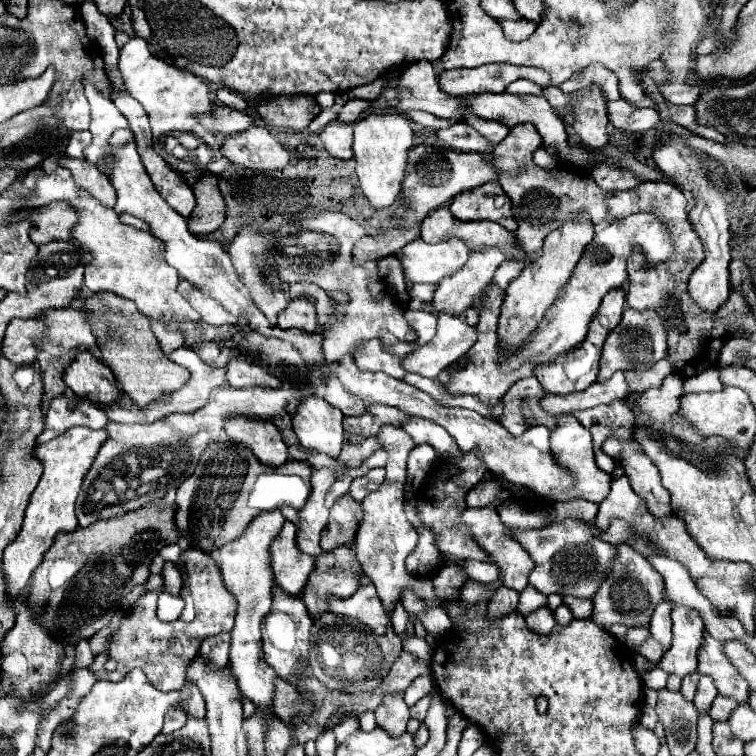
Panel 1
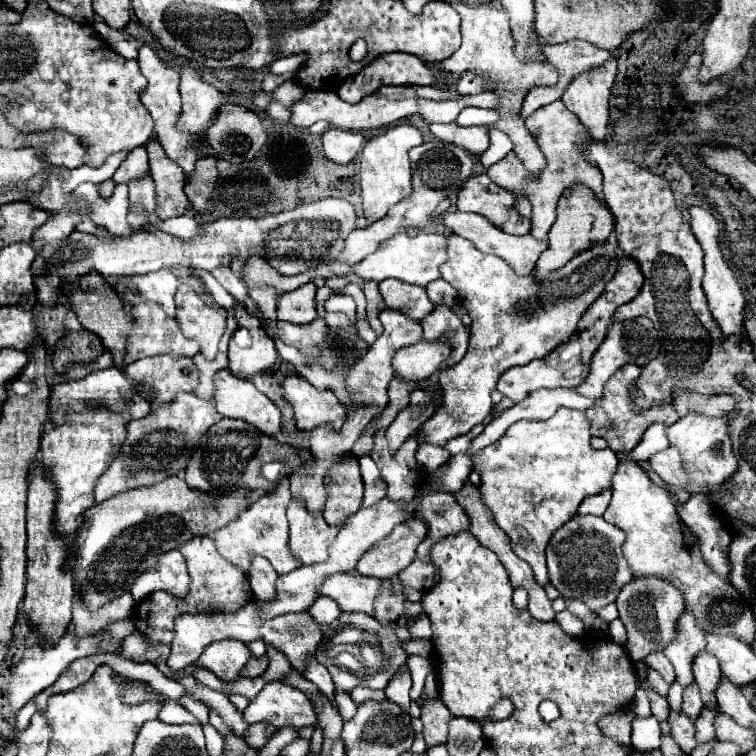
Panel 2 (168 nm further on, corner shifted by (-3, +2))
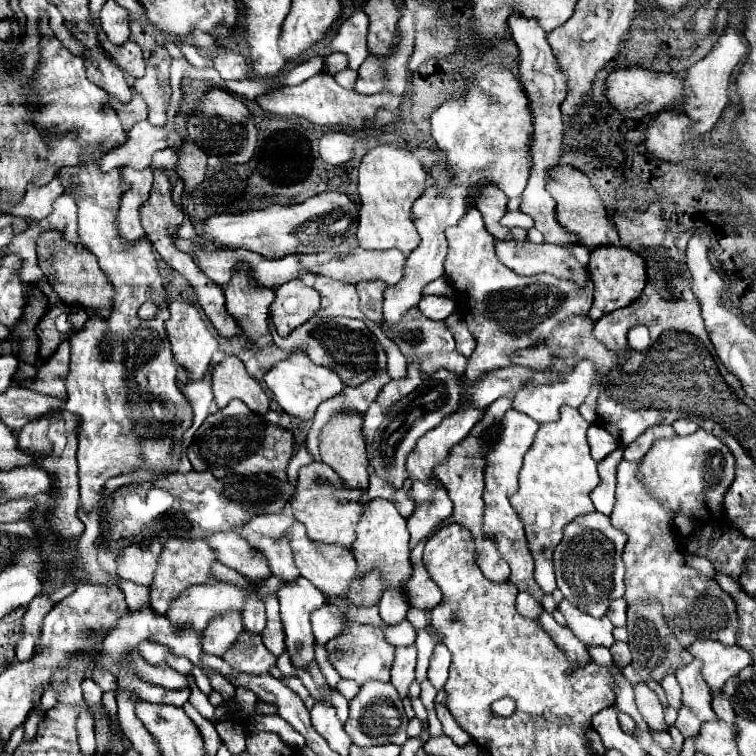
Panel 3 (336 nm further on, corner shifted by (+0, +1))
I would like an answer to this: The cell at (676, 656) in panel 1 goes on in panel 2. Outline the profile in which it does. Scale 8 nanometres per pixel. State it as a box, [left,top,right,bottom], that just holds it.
[693,650,721,700]

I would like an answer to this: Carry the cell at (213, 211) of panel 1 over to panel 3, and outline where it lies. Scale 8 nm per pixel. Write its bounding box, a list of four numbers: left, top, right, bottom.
[176,141,206,191]

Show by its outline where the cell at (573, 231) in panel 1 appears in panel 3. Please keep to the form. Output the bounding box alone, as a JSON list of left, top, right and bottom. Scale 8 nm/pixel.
[546,165,614,251]

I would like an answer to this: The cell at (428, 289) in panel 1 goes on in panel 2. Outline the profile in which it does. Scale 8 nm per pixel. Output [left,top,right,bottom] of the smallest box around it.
[427,278,457,306]

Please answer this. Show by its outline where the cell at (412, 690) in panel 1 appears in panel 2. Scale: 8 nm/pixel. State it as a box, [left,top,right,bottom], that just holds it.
[407,656,433,700]

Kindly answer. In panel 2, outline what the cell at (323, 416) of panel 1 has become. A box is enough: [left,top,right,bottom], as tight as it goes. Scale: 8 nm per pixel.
[283,376,347,432]

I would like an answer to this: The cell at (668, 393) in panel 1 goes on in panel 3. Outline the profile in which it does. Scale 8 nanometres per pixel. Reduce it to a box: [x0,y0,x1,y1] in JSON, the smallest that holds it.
[610,461,738,647]

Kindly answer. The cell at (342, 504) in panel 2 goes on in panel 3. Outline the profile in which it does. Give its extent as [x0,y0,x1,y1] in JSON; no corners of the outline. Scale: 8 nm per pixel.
[320,409,368,487]

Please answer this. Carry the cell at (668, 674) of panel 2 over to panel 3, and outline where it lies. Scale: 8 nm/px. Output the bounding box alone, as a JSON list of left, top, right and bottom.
[662,675,682,711]

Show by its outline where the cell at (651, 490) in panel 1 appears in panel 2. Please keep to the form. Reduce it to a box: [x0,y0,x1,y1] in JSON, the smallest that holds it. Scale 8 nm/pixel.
[675,494,729,578]

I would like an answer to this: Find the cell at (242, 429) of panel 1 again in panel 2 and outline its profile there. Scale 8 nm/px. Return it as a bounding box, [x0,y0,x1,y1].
[213,370,281,438]

